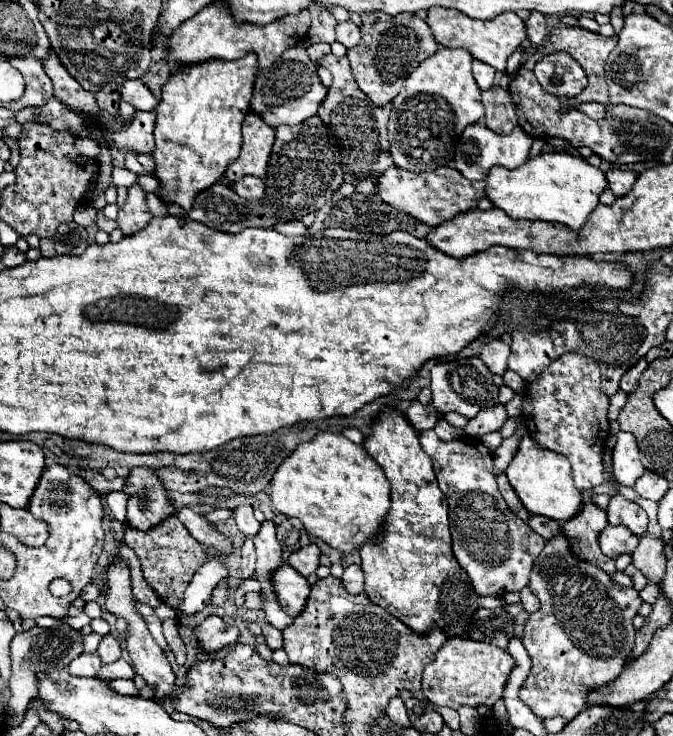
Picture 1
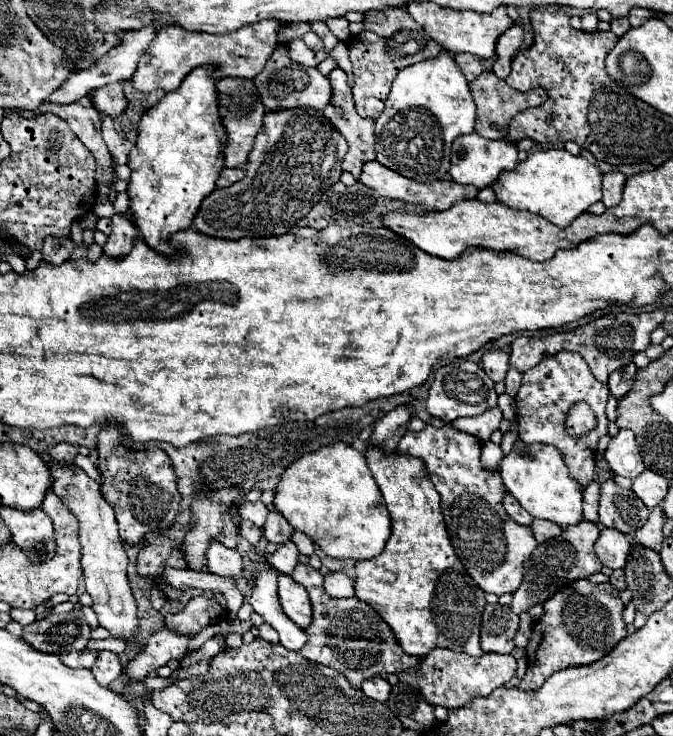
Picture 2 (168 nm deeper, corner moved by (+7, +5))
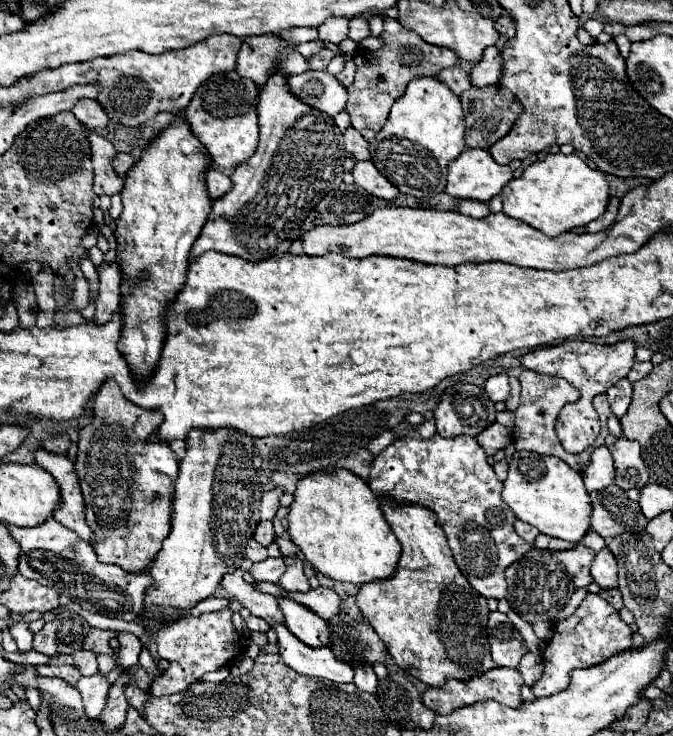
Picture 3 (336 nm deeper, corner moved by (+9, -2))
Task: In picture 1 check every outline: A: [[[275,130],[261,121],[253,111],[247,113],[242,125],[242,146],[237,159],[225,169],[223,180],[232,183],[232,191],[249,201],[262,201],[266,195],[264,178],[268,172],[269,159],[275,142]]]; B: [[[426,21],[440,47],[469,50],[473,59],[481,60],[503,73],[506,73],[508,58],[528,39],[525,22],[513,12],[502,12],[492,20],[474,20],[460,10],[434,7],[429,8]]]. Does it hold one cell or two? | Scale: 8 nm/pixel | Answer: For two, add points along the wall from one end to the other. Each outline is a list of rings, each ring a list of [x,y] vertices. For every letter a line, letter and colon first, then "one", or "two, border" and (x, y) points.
A: two, border (263, 179), (250, 174), (232, 183)
B: one

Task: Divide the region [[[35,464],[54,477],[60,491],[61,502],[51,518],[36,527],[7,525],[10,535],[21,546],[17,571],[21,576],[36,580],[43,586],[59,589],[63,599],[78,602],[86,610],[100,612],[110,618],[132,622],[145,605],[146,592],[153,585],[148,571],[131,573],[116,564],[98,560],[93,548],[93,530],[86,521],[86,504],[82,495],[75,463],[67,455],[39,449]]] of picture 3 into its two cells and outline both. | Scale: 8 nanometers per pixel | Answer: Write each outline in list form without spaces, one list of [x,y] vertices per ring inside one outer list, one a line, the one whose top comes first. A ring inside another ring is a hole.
[[[39,449],[35,454],[35,464],[54,477],[60,491],[61,502],[52,518],[92,546],[93,530],[86,521],[86,504],[76,475],[75,463],[72,463],[67,455]]]
[[[52,517],[36,527],[7,525],[7,528],[21,546],[17,566],[21,576],[36,580],[43,586],[53,586],[59,589],[63,599],[76,601],[82,608],[110,618],[132,622],[142,612],[146,592],[153,585],[148,571],[131,573],[116,564],[100,562],[89,542],[81,540],[75,532]]]

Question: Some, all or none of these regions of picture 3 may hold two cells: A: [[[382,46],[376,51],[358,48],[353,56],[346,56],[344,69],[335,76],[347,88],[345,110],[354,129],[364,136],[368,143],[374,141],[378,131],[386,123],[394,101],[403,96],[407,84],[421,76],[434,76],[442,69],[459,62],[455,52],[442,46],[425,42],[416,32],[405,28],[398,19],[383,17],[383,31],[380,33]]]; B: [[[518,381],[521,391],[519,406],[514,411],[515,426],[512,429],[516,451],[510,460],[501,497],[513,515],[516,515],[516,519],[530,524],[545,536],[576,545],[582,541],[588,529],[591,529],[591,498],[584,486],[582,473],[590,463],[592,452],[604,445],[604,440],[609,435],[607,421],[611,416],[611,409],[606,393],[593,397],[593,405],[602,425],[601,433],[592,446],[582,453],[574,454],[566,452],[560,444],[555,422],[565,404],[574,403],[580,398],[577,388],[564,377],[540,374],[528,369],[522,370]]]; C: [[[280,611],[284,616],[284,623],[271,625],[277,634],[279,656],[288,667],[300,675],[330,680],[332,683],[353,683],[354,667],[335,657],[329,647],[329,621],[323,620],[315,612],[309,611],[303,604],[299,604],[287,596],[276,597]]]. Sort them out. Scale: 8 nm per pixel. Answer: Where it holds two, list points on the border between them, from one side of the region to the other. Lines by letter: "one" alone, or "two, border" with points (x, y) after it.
A: two, border (353, 55), (355, 65), (354, 77), (347, 89)
B: two, border (516, 451), (528, 450), (556, 455), (581, 473)
C: two, border (282, 623), (297, 638), (309, 646), (328, 646)

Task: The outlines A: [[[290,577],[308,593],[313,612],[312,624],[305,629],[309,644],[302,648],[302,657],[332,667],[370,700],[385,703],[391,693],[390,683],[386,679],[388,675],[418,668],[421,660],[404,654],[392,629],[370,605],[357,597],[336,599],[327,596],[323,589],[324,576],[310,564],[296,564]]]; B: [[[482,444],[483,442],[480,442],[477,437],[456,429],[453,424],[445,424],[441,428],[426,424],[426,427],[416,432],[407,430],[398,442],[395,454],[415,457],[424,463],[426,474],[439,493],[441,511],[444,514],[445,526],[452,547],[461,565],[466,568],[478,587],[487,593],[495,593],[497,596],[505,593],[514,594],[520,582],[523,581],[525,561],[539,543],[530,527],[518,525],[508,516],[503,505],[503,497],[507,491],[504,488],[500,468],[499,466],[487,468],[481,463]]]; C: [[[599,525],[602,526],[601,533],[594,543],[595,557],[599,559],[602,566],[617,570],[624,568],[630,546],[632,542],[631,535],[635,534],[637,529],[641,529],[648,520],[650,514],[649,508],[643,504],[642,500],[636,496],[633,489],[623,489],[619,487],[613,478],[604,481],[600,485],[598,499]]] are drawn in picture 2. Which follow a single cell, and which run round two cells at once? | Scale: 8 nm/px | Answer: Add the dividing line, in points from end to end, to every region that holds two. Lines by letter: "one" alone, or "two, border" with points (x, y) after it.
A: two, border (385, 679), (382, 676), (372, 676), (360, 685), (361, 688)
B: one
C: two, border (602, 527), (611, 527), (630, 535)

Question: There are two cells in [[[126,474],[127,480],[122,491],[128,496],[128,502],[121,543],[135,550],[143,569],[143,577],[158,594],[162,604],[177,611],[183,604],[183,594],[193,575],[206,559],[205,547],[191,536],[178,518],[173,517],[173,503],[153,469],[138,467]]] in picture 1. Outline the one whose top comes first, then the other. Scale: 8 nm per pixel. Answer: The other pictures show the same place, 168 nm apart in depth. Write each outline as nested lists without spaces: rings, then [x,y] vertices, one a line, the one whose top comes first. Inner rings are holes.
[[[138,467],[126,474],[127,480],[122,489],[128,496],[126,523],[138,530],[149,530],[162,519],[172,516],[173,503],[153,469]]]
[[[168,516],[162,519],[161,523],[149,527],[149,530],[138,530],[131,524],[124,523],[122,526],[123,537],[122,544],[127,544],[129,548],[135,550],[141,563],[143,577],[147,584],[153,588],[166,604],[175,610],[181,608],[183,604],[183,594],[189,586],[191,579],[198,568],[201,567],[206,559],[205,550],[202,544],[199,544],[187,530],[178,518]]]

